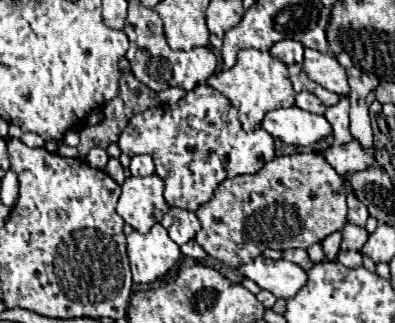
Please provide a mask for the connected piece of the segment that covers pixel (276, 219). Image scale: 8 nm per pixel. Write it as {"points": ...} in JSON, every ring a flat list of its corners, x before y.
{"points":[[318,152,310,154,292,154,292,156,276,156,272,162,264,164,252,176,236,176,224,180,216,194,196,210,196,216,202,228,196,232,194,240,204,248,204,252,228,266,238,268,242,264,242,252,248,252,252,258,260,256,266,248,274,250,290,250,290,248,310,248,316,242,322,242,336,230,342,230,346,224,346,190,344,180,336,170,326,162,326,158]]}

